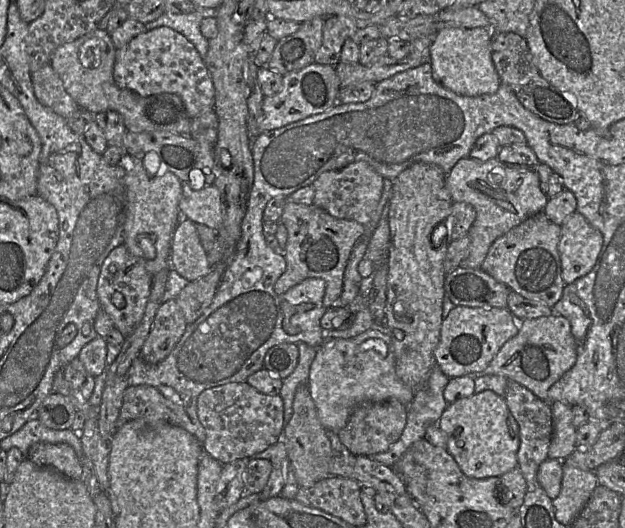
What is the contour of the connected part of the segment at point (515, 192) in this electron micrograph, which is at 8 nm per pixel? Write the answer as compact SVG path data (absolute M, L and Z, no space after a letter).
M469 157L462 158L447 174L445 183L453 202L468 203L476 211L475 221L467 234L470 238L469 253L460 264L461 267L465 268L480 268L491 245L527 218L543 212L549 199L540 189L539 176L535 170L517 170L495 158L487 161L479 161Z

